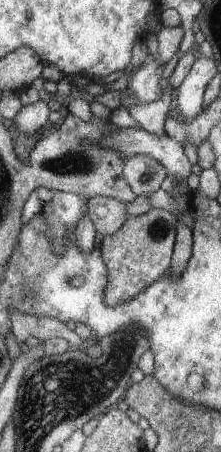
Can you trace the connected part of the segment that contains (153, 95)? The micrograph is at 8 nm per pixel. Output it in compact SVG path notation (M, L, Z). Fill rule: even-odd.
M156 59L137 70L133 70L125 89L132 91L133 102L151 102L161 97L163 90L159 87L162 81L161 73L165 63L159 63Z

